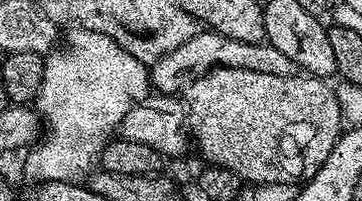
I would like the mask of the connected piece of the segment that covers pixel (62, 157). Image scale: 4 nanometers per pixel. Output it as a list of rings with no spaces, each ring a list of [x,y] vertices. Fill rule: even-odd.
[[[101,29],[70,30],[69,52],[45,64],[39,111],[48,131],[50,127],[49,136],[47,131],[25,159],[26,173],[37,179],[80,184],[94,170],[93,162],[98,162],[125,114],[138,101],[150,98],[150,68],[144,67],[136,54],[124,51],[111,36],[97,30]]]

